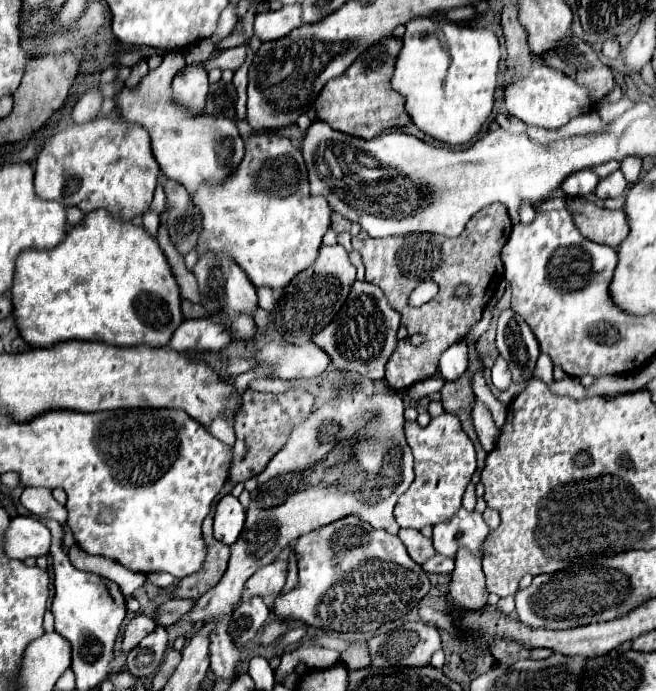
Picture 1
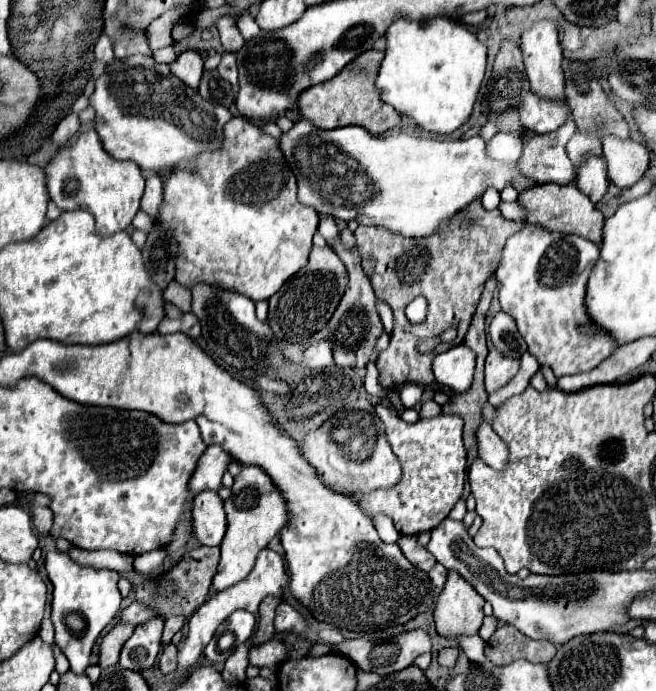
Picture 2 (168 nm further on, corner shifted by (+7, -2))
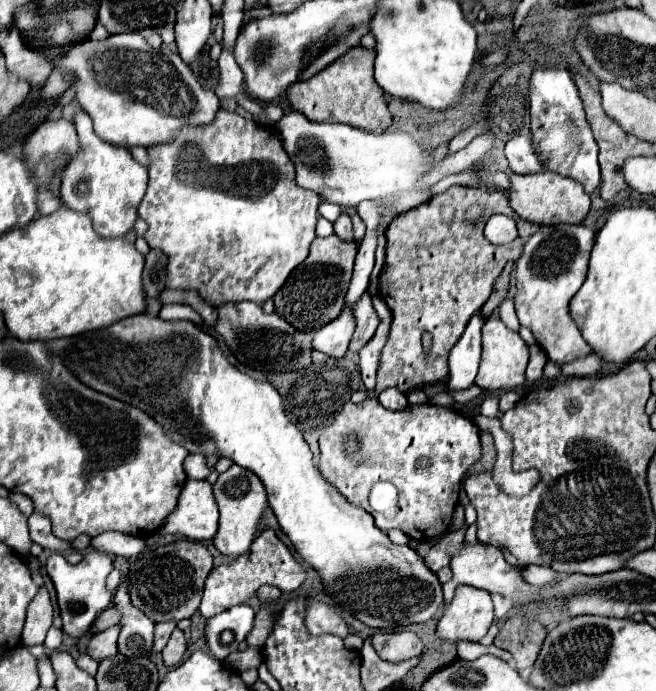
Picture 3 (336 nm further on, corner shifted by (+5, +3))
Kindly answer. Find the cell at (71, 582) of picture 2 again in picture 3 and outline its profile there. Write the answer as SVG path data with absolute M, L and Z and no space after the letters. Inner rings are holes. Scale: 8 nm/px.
M90 552L78 564L70 564L62 554L52 554L47 559L45 570L50 580L54 582L54 588L58 594L58 606L60 606L60 616L64 620L64 632L74 638L84 636L90 624L96 620L96 616L112 604L114 594L106 590L106 576L112 570L112 558L104 552Z

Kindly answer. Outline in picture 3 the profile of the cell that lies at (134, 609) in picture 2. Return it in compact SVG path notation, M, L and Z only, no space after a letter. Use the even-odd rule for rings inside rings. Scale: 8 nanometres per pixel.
M108 606L108 608L94 620L94 624L90 626L88 634L96 634L96 632L106 630L106 628L116 626L116 624L118 624L118 610L116 610L114 606Z

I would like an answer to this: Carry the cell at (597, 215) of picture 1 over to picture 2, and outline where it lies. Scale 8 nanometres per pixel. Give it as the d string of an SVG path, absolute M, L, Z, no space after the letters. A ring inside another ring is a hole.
M536 185L526 189L520 197L518 203L528 209L528 221L544 225L544 229L552 229L558 233L566 235L578 235L584 239L590 239L592 243L602 241L602 231L604 231L604 215L598 211L592 201L576 187L576 185Z

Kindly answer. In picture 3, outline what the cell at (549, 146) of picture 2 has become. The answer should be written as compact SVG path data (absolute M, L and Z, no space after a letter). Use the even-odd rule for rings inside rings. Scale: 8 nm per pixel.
M516 136L506 142L506 158L510 164L510 170L516 174L530 174L530 172L542 172L544 166L538 160L538 154L532 146L532 136Z

